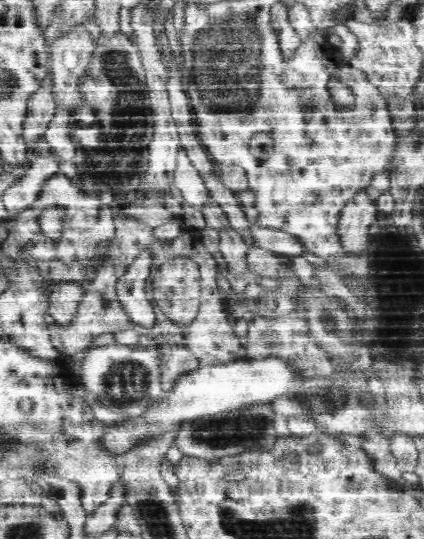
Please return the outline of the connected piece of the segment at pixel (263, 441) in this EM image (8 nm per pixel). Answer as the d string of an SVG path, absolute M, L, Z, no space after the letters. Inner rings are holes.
M253 402L234 411L195 419L181 427L176 433L175 444L185 455L214 460L224 456L238 455L249 450L273 450L277 444L277 432L273 428L275 413L269 403Z

